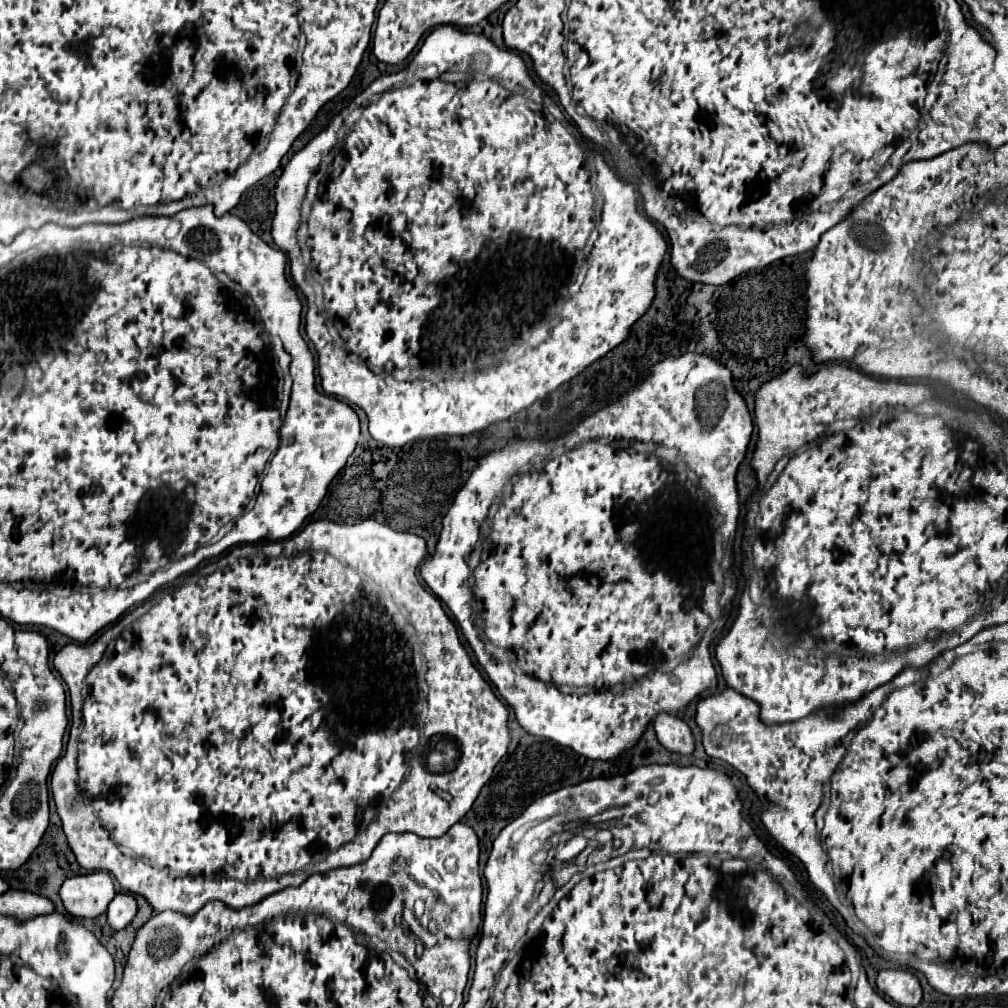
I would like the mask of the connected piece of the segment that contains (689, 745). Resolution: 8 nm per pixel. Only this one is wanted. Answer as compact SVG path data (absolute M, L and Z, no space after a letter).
M659 714L655 718L653 726L655 726L655 732L657 732L657 740L669 752L687 754L687 756L693 754L695 740L693 740L691 728L681 718L669 716L669 714Z

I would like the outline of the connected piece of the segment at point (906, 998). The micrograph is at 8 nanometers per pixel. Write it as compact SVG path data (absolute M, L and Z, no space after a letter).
M881 970L877 988L899 1006L917 1006L923 996L919 980L907 970Z

